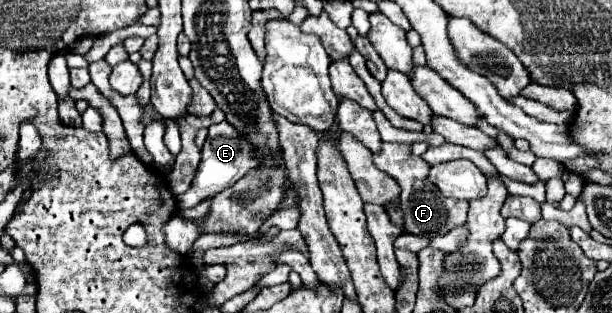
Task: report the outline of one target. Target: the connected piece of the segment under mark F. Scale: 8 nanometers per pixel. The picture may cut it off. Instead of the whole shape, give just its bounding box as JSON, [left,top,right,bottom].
[373,143,467,235]

